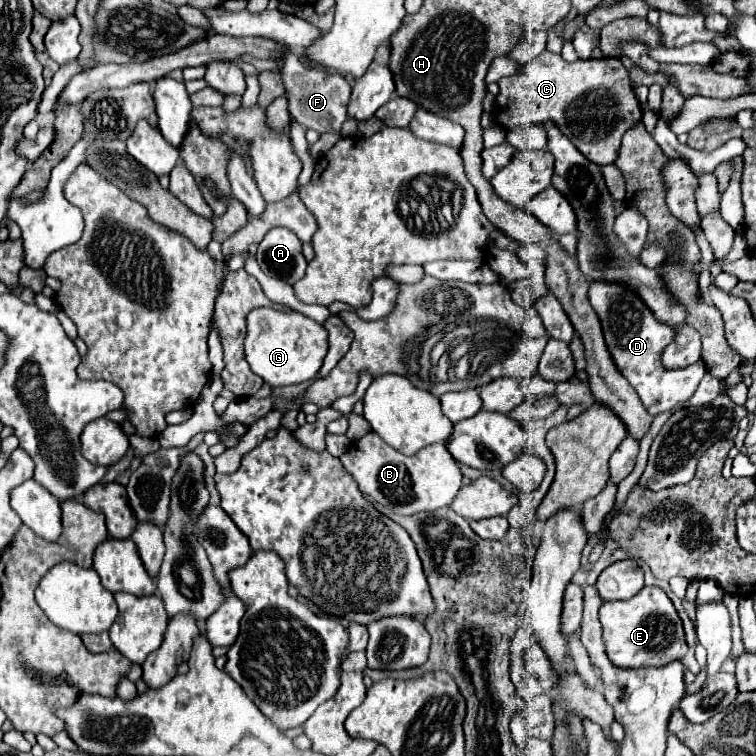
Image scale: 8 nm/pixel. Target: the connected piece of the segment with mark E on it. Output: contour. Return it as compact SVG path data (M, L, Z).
M643 587L627 601L603 601L599 607L599 621L603 625L607 657L617 667L663 667L687 653L681 619L671 599L659 587Z

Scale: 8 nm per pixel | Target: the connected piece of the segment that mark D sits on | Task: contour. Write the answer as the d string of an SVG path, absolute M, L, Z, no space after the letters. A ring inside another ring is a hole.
M591 283L589 301L601 319L605 345L611 353L613 363L617 365L619 373L629 381L629 385L637 391L641 403L651 415L669 411L695 393L701 377L705 375L705 367L689 365L685 369L665 369L665 365L661 363L661 353L671 343L675 331L659 323L651 315L651 311L647 311L647 307L639 303L639 297L633 291L627 291L625 287L619 287L615 283Z

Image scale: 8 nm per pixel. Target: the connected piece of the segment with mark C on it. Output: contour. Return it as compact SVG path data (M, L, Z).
M543 51L537 59L521 65L517 75L511 75L507 79L499 81L499 95L495 97L493 107L493 119L503 129L515 129L515 127L529 127L545 121L553 121L565 137L571 139L571 143L593 163L599 167L611 165L619 155L619 143L623 133L635 125L641 119L641 103L635 97L633 85L629 81L629 73L623 67L621 59L613 57L601 57L601 59L577 59L573 63L567 63L559 59L557 53Z

